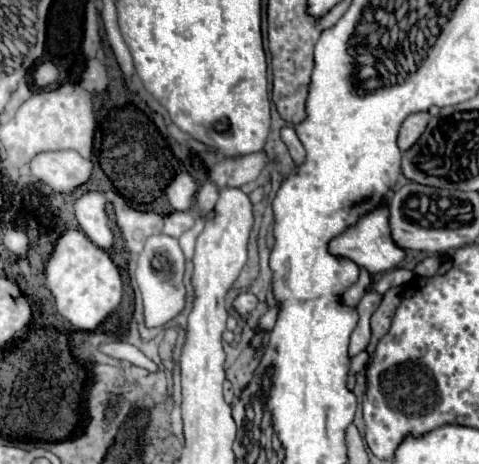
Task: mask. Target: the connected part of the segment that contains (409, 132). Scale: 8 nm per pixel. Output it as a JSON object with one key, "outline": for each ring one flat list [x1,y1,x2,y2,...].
{"outline":[[417,112,417,114,411,114,405,118,405,122,401,124,401,130,399,130,399,140,397,140,401,152,407,152,419,140,419,136,427,128,427,122,429,122,427,112]]}

